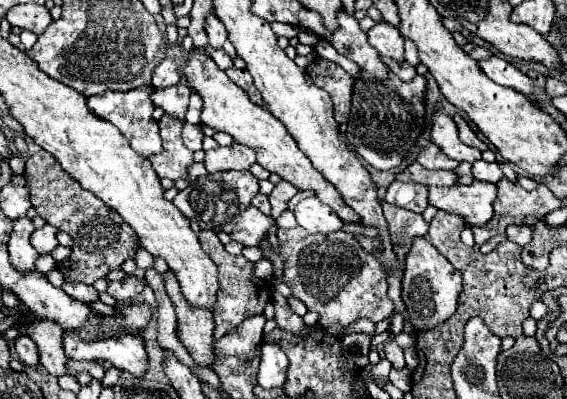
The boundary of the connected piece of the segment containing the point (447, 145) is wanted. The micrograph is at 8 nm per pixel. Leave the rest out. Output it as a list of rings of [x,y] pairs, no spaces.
[[[434,110],[434,114],[430,116],[430,140],[446,156],[450,156],[456,162],[470,162],[472,164],[472,162],[480,160],[480,156],[482,156],[482,152],[478,148],[466,146],[458,138],[458,130],[456,130],[454,120],[440,110]]]

